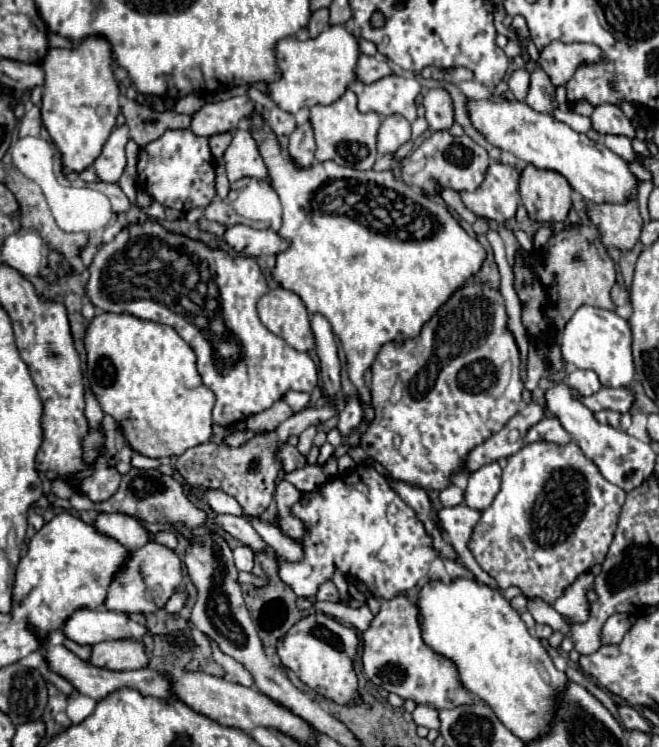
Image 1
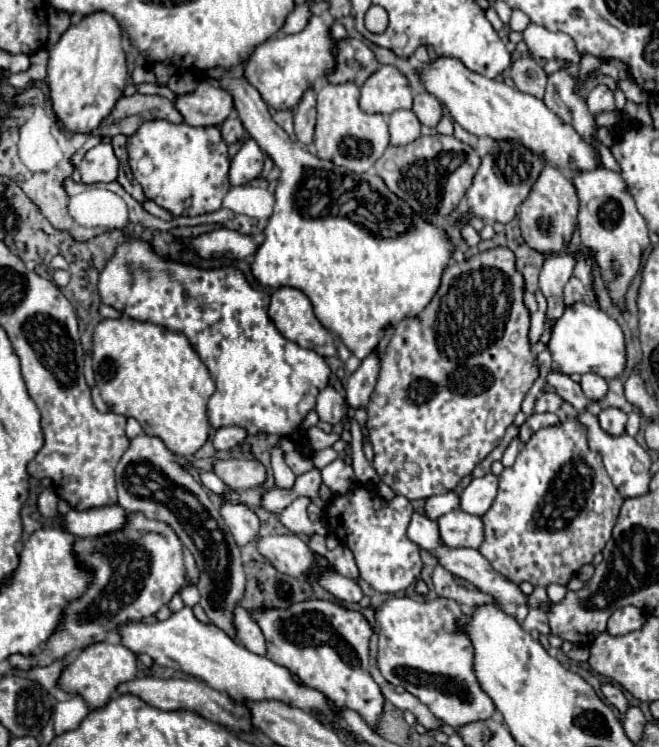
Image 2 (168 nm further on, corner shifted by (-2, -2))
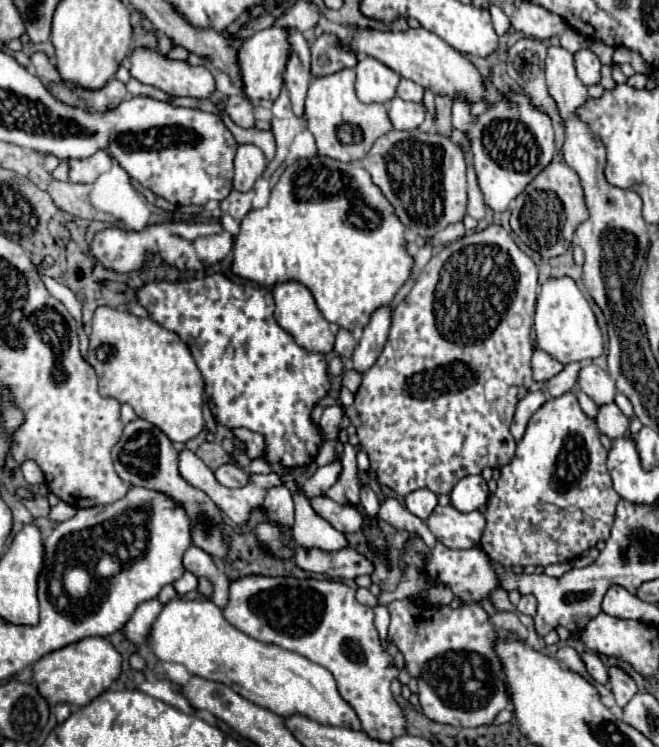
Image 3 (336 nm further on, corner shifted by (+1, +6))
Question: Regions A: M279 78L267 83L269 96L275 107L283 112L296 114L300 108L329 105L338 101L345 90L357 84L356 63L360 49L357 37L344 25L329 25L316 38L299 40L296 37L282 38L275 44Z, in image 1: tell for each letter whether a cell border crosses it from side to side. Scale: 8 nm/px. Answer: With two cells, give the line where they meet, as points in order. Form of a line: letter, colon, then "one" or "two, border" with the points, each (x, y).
A: one

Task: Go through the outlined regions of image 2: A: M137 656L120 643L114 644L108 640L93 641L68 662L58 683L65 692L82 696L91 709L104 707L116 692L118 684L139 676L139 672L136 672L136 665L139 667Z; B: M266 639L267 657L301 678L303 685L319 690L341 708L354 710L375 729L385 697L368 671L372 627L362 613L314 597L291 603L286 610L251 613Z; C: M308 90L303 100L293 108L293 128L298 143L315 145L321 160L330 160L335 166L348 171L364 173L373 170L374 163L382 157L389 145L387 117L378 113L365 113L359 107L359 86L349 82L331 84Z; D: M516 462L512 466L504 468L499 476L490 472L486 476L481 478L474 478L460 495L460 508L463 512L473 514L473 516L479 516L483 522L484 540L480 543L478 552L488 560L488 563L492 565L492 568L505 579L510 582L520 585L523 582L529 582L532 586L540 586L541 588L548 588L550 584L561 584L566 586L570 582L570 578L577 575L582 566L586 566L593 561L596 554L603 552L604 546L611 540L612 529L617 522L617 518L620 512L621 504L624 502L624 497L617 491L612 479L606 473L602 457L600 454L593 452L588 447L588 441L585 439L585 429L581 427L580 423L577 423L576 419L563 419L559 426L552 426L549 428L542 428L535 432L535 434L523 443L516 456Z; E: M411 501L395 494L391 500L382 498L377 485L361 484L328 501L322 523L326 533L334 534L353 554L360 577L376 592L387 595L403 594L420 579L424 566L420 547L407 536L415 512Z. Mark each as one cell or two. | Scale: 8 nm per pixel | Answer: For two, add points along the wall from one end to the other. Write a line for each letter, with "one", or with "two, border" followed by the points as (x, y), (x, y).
A: one
B: one
C: two, border (316, 89), (316, 121), (313, 144)
D: two, border (499, 476), (496, 495), (486, 511), (480, 516)
E: one

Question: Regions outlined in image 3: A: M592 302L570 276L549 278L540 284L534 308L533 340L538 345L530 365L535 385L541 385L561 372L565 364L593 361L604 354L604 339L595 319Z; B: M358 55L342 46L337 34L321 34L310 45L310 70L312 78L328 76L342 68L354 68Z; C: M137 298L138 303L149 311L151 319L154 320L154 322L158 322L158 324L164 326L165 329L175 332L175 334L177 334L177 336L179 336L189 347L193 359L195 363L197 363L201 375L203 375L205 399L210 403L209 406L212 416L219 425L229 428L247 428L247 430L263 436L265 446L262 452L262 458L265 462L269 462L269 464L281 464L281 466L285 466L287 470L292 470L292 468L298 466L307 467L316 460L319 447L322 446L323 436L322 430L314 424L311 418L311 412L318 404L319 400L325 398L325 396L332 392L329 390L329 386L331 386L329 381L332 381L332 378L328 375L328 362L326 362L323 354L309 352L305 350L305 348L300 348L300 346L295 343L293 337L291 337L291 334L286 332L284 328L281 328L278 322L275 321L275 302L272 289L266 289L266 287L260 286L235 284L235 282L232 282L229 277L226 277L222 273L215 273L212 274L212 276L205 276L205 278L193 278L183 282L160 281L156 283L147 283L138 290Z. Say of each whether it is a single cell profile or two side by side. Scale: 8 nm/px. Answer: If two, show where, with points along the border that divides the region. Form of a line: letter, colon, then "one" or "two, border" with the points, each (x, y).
A: two, border (538, 347), (551, 356), (564, 364)
B: one
C: one

